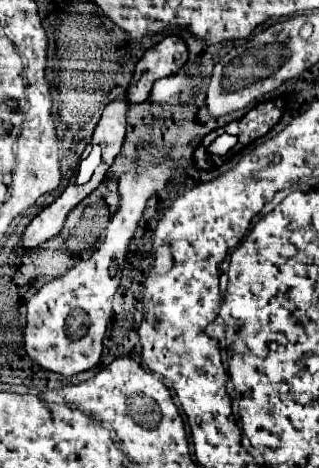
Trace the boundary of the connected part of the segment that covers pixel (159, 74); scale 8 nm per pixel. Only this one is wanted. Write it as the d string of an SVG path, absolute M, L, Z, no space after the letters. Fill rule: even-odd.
M165 36L157 46L149 48L145 56L137 62L133 80L127 90L129 102L147 100L153 82L177 74L179 68L187 62L187 56L187 44L179 36Z

